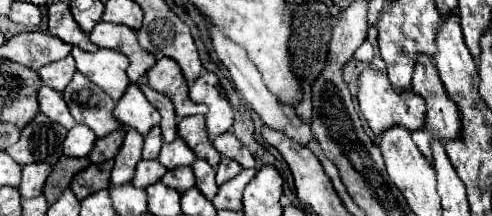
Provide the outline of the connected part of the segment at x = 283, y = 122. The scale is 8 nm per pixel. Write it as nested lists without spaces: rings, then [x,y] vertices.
[[[208,21],[208,29],[210,29],[212,41],[214,41],[214,49],[216,49],[216,53],[218,53],[218,59],[226,65],[226,69],[228,69],[230,75],[232,75],[232,81],[234,81],[238,93],[240,93],[240,95],[250,103],[250,107],[260,115],[260,119],[264,121],[264,125],[268,125],[270,129],[276,129],[276,131],[288,135],[288,137],[294,139],[298,145],[308,147],[310,141],[314,139],[314,137],[312,137],[312,131],[310,131],[310,121],[308,121],[308,123],[302,121],[302,119],[296,115],[294,109],[284,107],[284,105],[278,103],[278,99],[276,99],[276,97],[266,89],[266,85],[262,83],[260,71],[256,69],[256,65],[252,65],[252,61],[248,59],[248,55],[244,53],[244,49],[242,49],[240,45],[232,43],[228,37],[224,37],[222,31],[220,31],[216,25],[212,25],[210,21]]]

